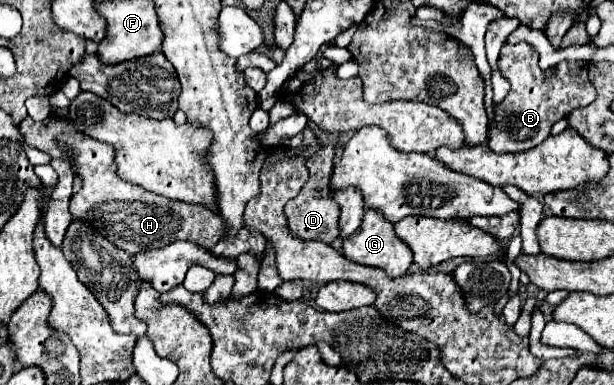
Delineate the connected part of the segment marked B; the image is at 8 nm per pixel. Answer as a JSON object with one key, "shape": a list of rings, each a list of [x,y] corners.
{"shape":[[[504,43],[498,57],[498,71],[510,83],[510,91],[502,103],[494,105],[494,121],[488,131],[488,147],[496,153],[518,153],[540,145],[556,121],[568,117],[570,111],[586,107],[596,99],[596,89],[588,79],[586,61],[560,61],[548,77],[538,67],[538,51],[528,43]]]}

